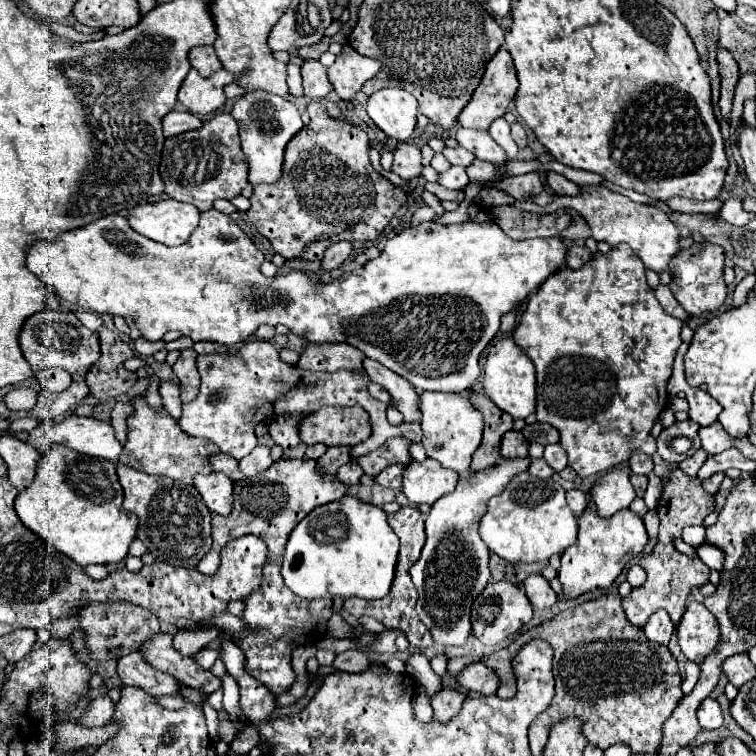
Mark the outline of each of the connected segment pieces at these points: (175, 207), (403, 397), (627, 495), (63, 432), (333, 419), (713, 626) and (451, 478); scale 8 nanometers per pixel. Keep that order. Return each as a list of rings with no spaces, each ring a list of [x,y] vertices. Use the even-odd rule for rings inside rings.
[[[173,198],[155,204],[143,204],[131,210],[129,226],[165,246],[179,246],[187,242],[199,224],[199,210],[191,204]]]
[[[363,360],[365,372],[371,376],[373,382],[379,382],[383,388],[391,392],[391,398],[397,402],[395,408],[403,414],[405,422],[419,422],[419,406],[417,406],[417,392],[403,380],[399,374],[391,372],[389,368],[383,368],[383,364],[375,364],[375,360]]]
[[[615,468],[601,476],[601,480],[591,488],[589,496],[595,502],[599,516],[611,516],[621,508],[629,508],[635,498],[629,474],[631,468]]]
[[[71,414],[63,422],[47,426],[44,433],[49,444],[63,444],[79,454],[105,458],[111,462],[115,462],[121,454],[121,444],[113,434],[111,424],[91,416],[83,418]]]
[[[323,406],[317,412],[305,416],[299,424],[299,436],[305,444],[325,444],[325,446],[355,446],[365,442],[371,436],[369,414],[361,406],[339,408],[339,406]]]
[[[691,602],[685,610],[677,624],[677,636],[683,654],[695,664],[701,664],[705,654],[709,654],[721,640],[715,616],[699,602]]]
[[[425,458],[423,462],[411,462],[403,470],[403,492],[413,504],[433,504],[443,494],[453,492],[459,474],[443,468],[437,460]]]

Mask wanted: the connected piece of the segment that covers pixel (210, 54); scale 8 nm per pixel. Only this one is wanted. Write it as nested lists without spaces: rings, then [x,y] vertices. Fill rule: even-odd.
[[[195,46],[189,54],[189,62],[201,76],[209,76],[211,72],[217,72],[223,68],[219,64],[219,58],[215,56],[213,46]]]

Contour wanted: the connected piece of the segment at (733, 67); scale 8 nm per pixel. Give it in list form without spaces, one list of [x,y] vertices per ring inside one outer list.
[[[719,48],[717,62],[719,62],[719,74],[721,74],[719,108],[721,108],[723,118],[729,122],[729,112],[731,112],[731,106],[733,106],[735,86],[737,86],[737,80],[739,80],[739,68],[737,68],[737,62],[733,60],[731,52],[727,52],[725,48]]]

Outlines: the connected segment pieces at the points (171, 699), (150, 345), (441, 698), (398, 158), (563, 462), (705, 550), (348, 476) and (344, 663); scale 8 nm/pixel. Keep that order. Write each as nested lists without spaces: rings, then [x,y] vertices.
[[[169,694],[169,696],[161,696],[156,699],[158,704],[165,708],[183,708],[185,700],[179,694]]]
[[[139,336],[137,340],[135,340],[135,350],[141,354],[141,356],[153,356],[157,350],[163,350],[165,348],[165,342],[163,340],[159,340],[159,342],[151,342],[151,340],[147,340],[147,338],[143,338],[143,336]]]
[[[441,684],[441,688],[431,698],[431,706],[435,710],[435,720],[447,722],[449,718],[457,716],[459,710],[461,710],[463,700],[465,700],[465,696],[463,696],[463,692],[459,688]]]
[[[401,142],[395,148],[395,160],[393,160],[393,172],[401,176],[403,180],[417,178],[421,174],[421,150],[409,142]]]
[[[547,444],[543,450],[543,458],[555,472],[561,472],[567,466],[567,454],[561,444]]]
[[[703,544],[697,548],[697,556],[711,568],[711,570],[721,570],[723,568],[723,552],[715,546],[709,546],[709,544]]]
[[[349,462],[349,464],[345,464],[345,466],[341,466],[341,468],[337,470],[337,478],[339,478],[343,484],[347,484],[347,486],[359,484],[361,476],[363,476],[363,470],[359,468],[357,462]]]
[[[349,650],[349,652],[337,654],[333,660],[333,668],[343,670],[343,672],[363,672],[369,666],[371,662],[363,650]]]

